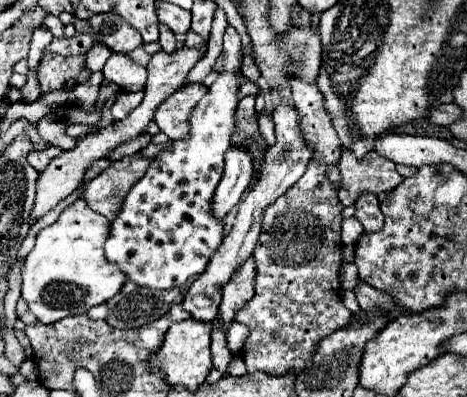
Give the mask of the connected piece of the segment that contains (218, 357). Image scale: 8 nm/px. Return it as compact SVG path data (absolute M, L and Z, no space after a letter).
M213 320L213 366L223 376L227 376L227 368L229 368L231 358L233 358L233 354L227 348L227 340L221 330L221 324L219 324L219 320Z

